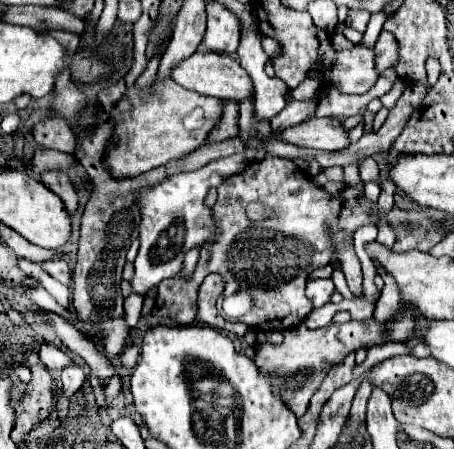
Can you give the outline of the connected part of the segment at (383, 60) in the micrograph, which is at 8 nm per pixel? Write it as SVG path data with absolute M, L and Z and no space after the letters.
M381 31L377 43L375 43L375 69L379 73L383 73L385 69L395 65L395 57L397 57L397 45L395 45L395 37L391 37L391 33Z

